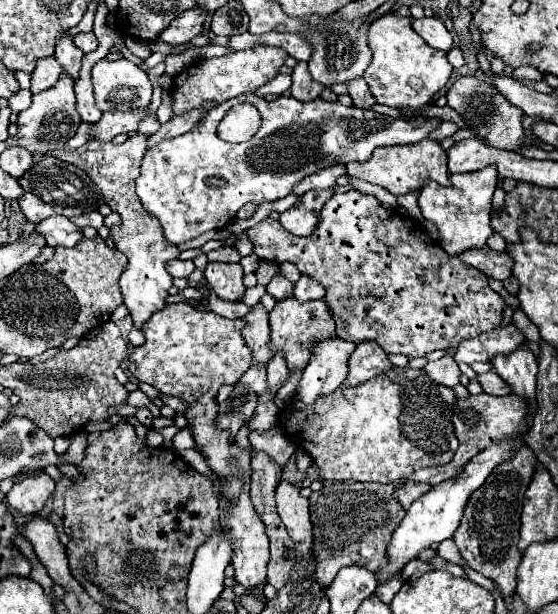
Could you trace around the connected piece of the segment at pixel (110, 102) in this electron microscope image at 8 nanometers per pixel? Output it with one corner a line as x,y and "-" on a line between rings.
127,58
99,60
91,70
97,106
109,110
145,108
151,102
151,82
147,74

